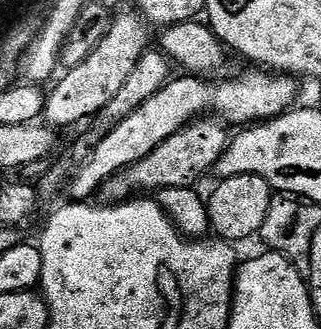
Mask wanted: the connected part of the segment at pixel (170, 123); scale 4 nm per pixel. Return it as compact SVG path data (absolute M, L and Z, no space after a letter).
M249 70L230 80L213 83L211 81L197 79L188 74L170 79L163 85L155 98L147 98L135 114L123 118L111 134L95 146L90 154L89 161L74 171L67 184L68 199L73 202L85 202L92 192L97 192L106 187L115 174L119 174L124 168L130 168L135 162L147 158L155 146L163 146L167 138L173 134L179 134L187 125L192 124L198 118L216 118L226 125L241 124L237 126L249 126L254 122L273 120L290 111L298 103L296 79L274 74L268 70Z

